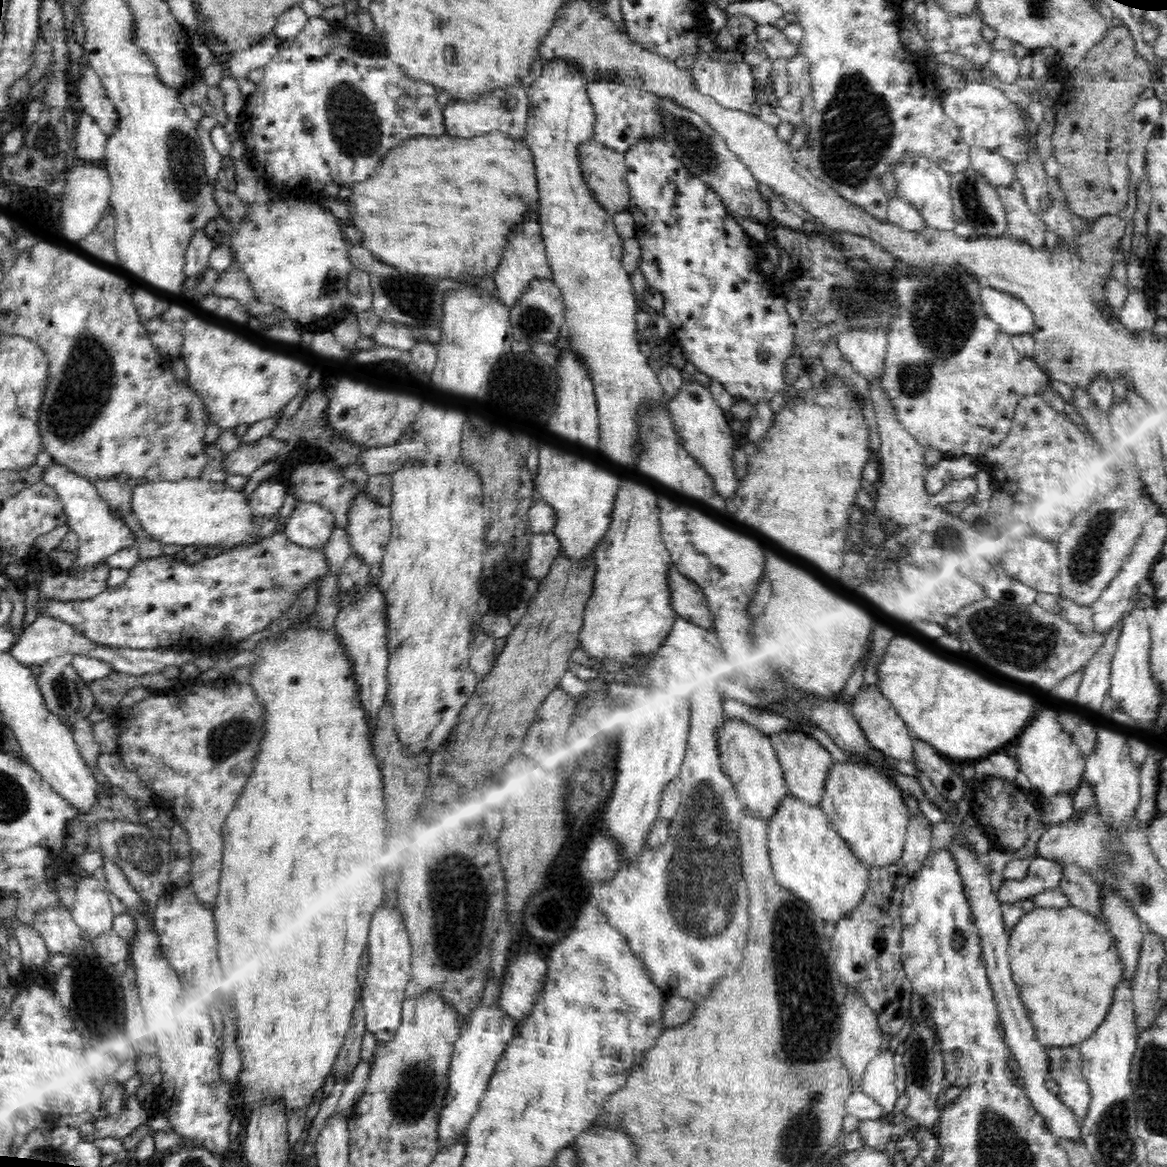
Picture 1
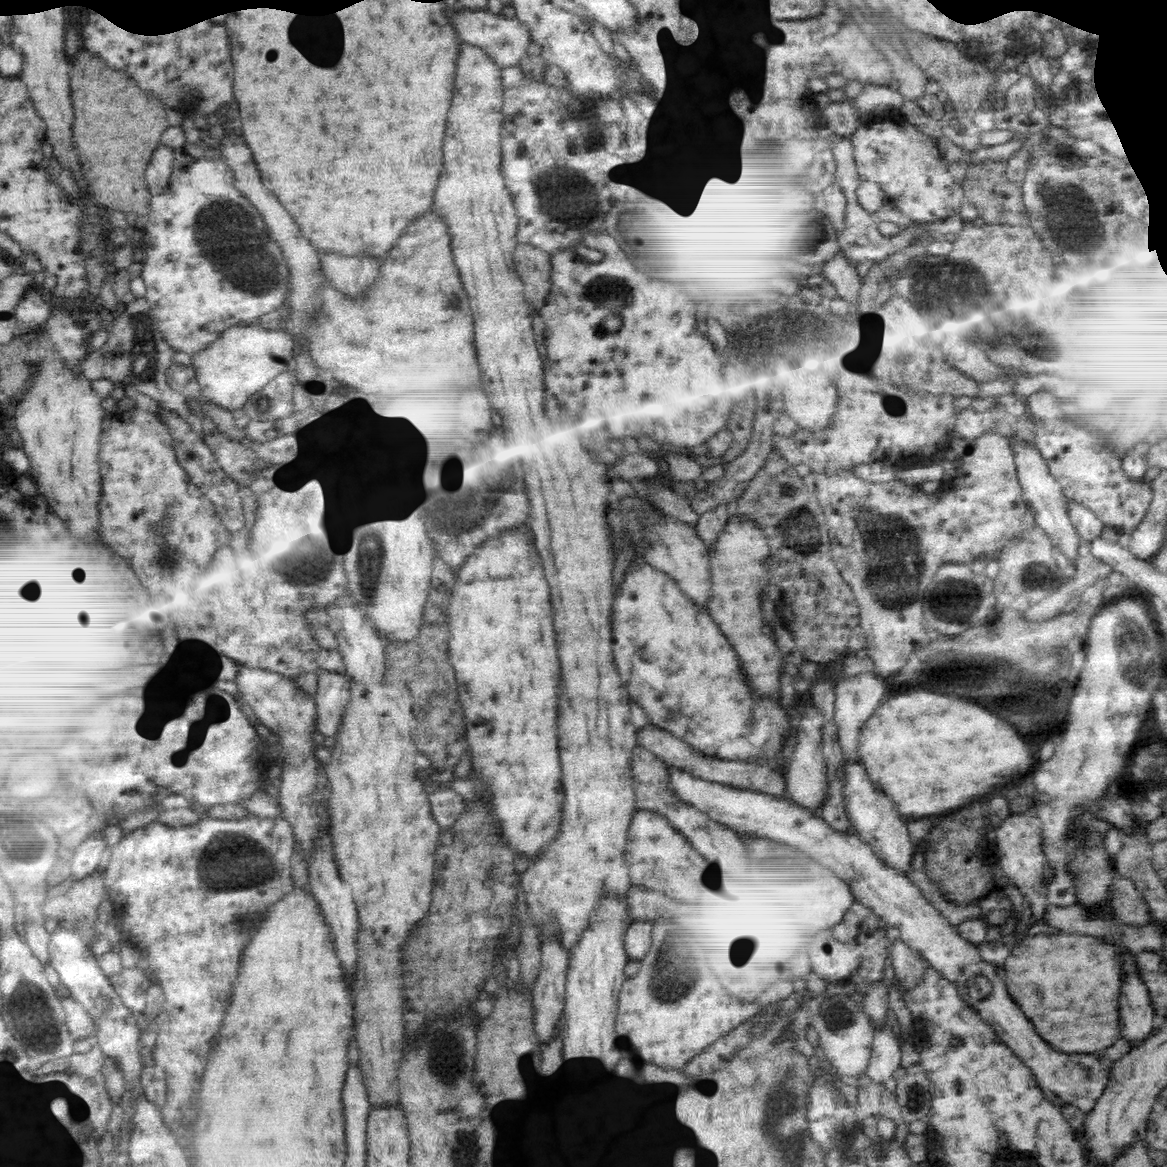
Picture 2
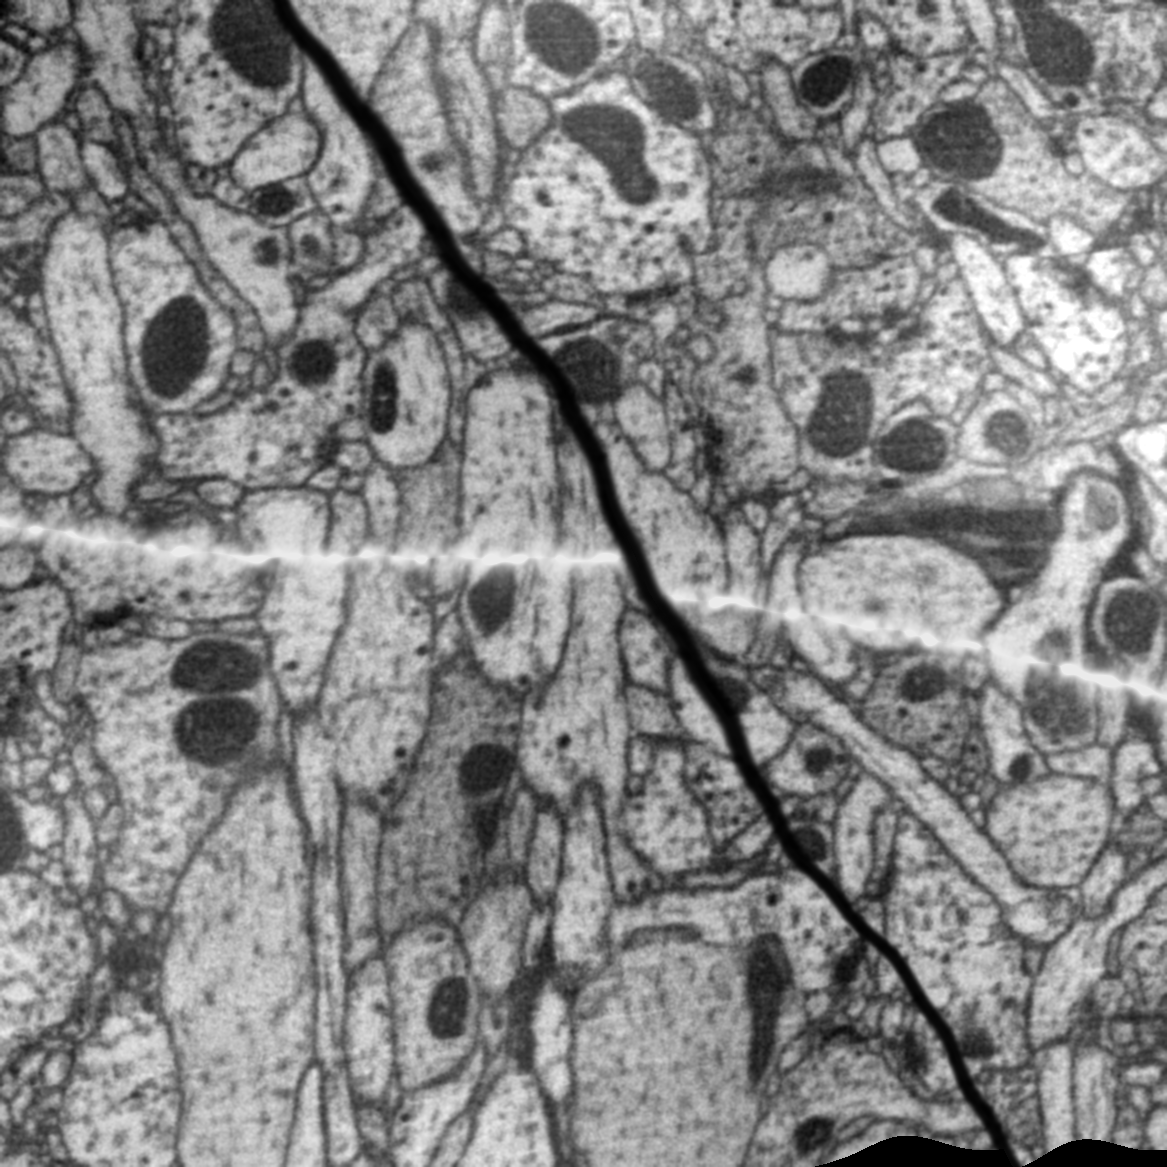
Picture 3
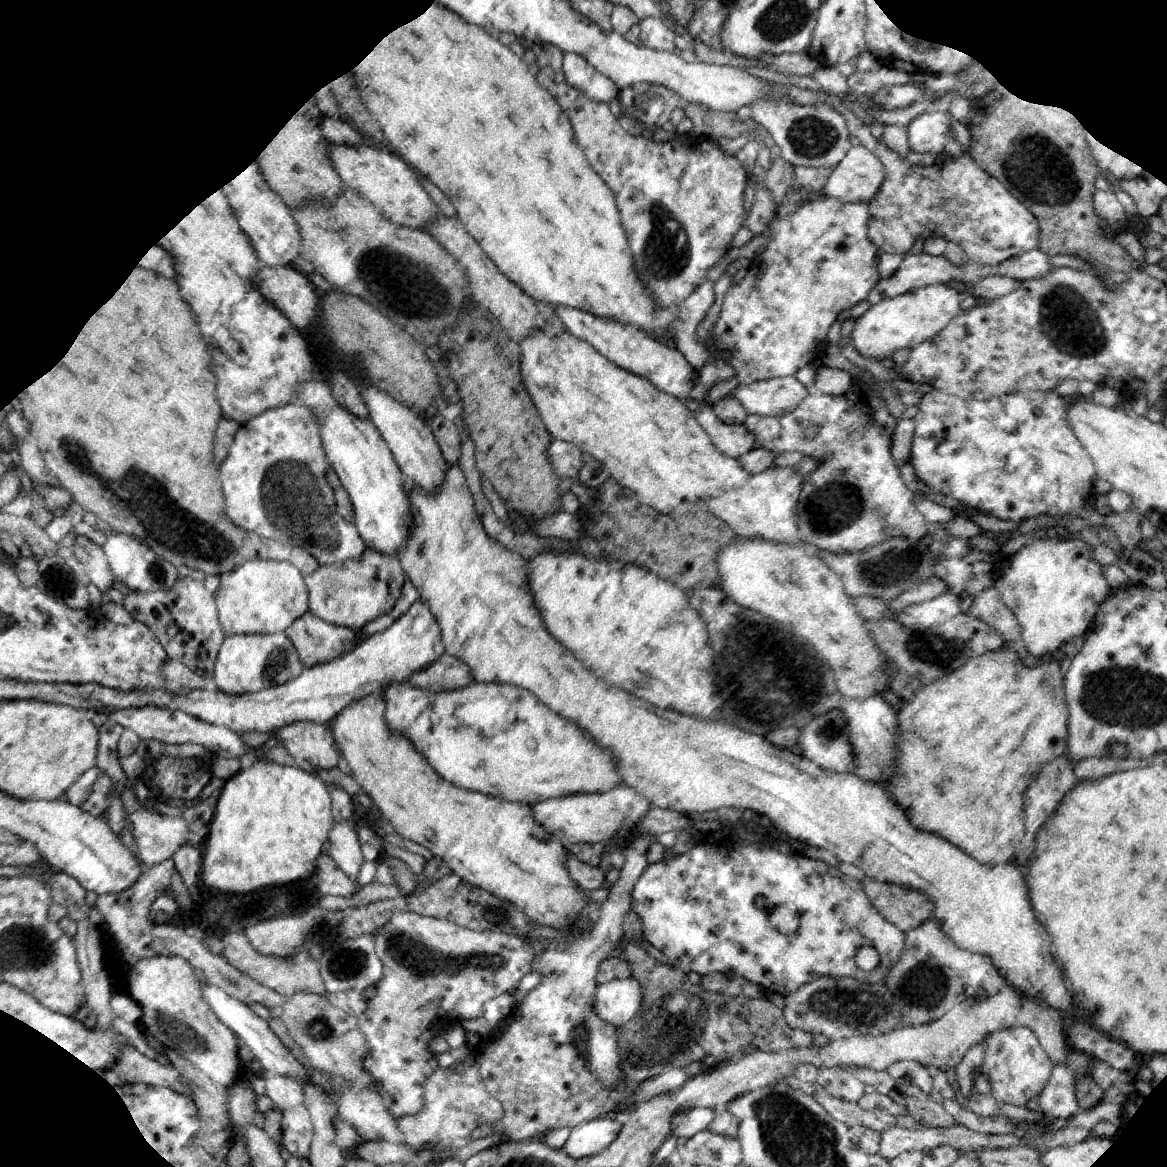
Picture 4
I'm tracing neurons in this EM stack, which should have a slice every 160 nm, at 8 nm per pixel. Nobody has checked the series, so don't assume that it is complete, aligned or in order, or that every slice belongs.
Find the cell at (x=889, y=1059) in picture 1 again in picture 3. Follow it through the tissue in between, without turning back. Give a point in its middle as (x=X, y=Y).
(x=853, y=846)

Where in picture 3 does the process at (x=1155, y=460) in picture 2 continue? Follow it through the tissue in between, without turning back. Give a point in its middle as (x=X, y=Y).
(x=1156, y=289)

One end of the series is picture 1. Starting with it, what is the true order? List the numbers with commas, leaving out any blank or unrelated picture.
1, 4, 2, 3

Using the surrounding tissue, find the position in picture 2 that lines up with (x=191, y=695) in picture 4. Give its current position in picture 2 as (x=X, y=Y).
(x=896, y=915)

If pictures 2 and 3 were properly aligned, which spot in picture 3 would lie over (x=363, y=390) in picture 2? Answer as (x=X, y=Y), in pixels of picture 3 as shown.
(x=384, y=185)

